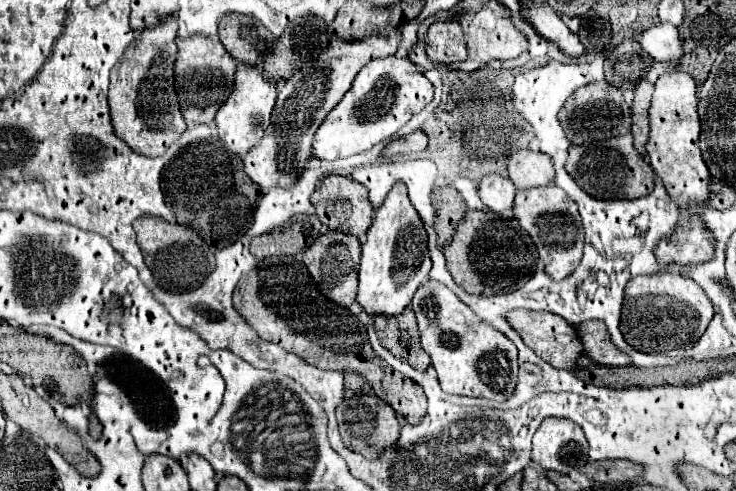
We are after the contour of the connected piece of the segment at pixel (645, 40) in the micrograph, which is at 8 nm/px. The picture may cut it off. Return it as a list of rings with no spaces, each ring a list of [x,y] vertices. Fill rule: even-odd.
[[[657,24],[635,36],[643,52],[647,52],[657,62],[677,62],[681,52],[681,40],[673,24]]]

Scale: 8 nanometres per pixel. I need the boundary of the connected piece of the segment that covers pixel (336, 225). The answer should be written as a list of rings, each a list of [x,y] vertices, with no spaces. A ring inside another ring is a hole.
[[[329,176],[325,178],[317,190],[311,196],[311,204],[315,206],[317,218],[329,228],[329,230],[339,230],[343,234],[353,234],[357,238],[363,238],[365,232],[369,230],[371,218],[373,218],[373,208],[367,200],[367,188],[353,178],[343,178],[343,176]]]

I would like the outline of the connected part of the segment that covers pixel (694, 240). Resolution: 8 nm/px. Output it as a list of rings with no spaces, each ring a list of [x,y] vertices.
[[[687,214],[681,216],[681,228],[673,234],[669,242],[657,246],[657,258],[663,262],[695,264],[705,262],[713,256],[713,240],[705,232],[699,220],[689,220]]]

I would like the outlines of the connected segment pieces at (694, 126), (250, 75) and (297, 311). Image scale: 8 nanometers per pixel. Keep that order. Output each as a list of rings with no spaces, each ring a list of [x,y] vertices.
[[[669,72],[669,74],[661,74],[655,82],[655,92],[653,92],[653,100],[649,106],[649,142],[645,146],[647,150],[647,158],[651,168],[655,170],[657,176],[661,176],[667,192],[673,196],[673,200],[677,200],[681,204],[681,208],[687,206],[699,206],[709,198],[709,188],[707,188],[707,166],[701,158],[701,150],[699,150],[699,130],[701,130],[701,122],[699,122],[699,114],[697,114],[697,86],[695,80],[685,74],[685,72]]]
[[[243,62],[237,64],[233,92],[229,94],[229,98],[225,100],[225,104],[219,108],[219,112],[215,116],[215,122],[219,128],[219,138],[231,152],[243,156],[245,152],[249,152],[249,148],[253,148],[261,140],[261,136],[265,134],[265,128],[270,124],[275,98],[277,98],[275,82],[261,76],[259,66],[243,64]]]
[[[275,256],[257,262],[257,268],[237,282],[233,292],[233,308],[237,308],[245,322],[259,332],[261,338],[279,344],[283,350],[297,354],[317,368],[361,374],[371,384],[373,392],[395,410],[395,414],[403,416],[409,424],[419,424],[423,420],[427,412],[423,388],[377,360],[367,342],[367,330],[357,326],[357,318],[349,314],[349,310],[329,304],[329,300],[319,294],[301,262],[293,256]]]

